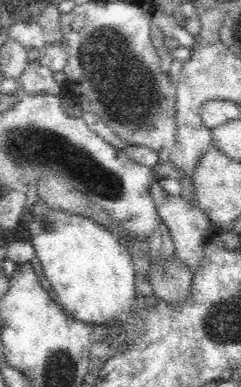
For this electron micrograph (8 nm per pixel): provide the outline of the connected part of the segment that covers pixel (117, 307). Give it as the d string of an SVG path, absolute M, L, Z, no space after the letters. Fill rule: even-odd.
M64 210L29 216L28 226L35 254L64 311L81 322L110 327L131 312L137 289L135 266L129 247L100 224Z

